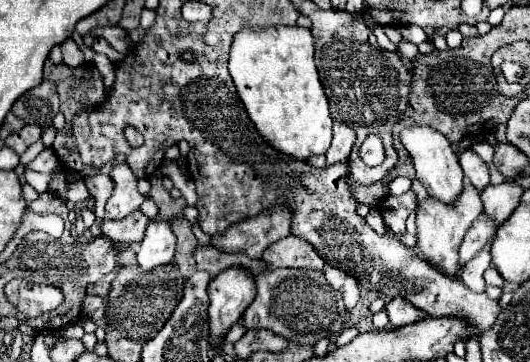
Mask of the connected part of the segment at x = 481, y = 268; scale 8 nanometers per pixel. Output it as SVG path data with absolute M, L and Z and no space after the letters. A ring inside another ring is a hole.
M491 242L487 244L487 248L483 248L483 252L479 252L479 256L475 256L471 262L467 262L463 266L463 276L461 282L471 288L473 292L485 292L485 280L483 280L483 272L489 268L491 264L491 254L489 254Z

